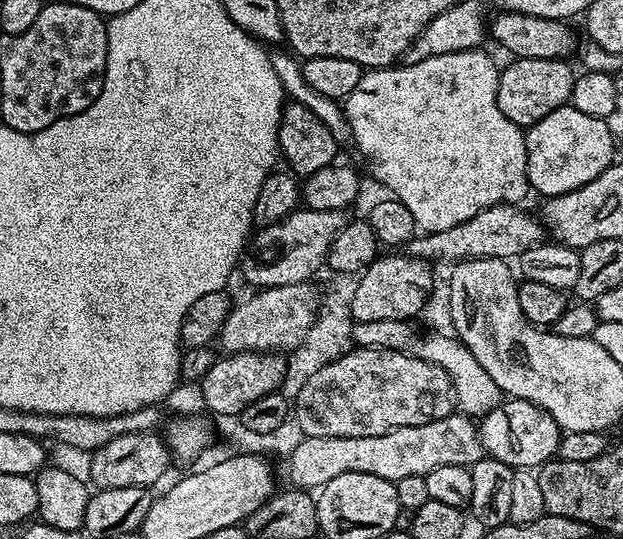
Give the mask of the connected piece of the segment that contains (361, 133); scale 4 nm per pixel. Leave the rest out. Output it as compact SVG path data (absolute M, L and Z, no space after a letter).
M479 47L468 51L456 51L452 55L436 55L432 59L424 59L420 63L411 65L403 64L399 67L387 67L384 69L372 69L363 72L360 83L356 83L356 91L352 91L350 96L345 98L344 110L347 123L350 125L353 137L353 148L358 148L366 156L366 161L370 164L370 173L382 185L387 185L391 189L393 196L408 211L417 214L418 189L422 189L422 213L420 209L420 225L425 232L435 233L436 231L448 231L448 227L456 227L456 223L464 223L472 219L480 211L484 211L493 205L503 204L507 200L506 189L526 189L528 182L526 179L526 135L523 126L512 123L500 111L498 106L498 75L499 66L494 66L494 61L485 53L485 48Z

